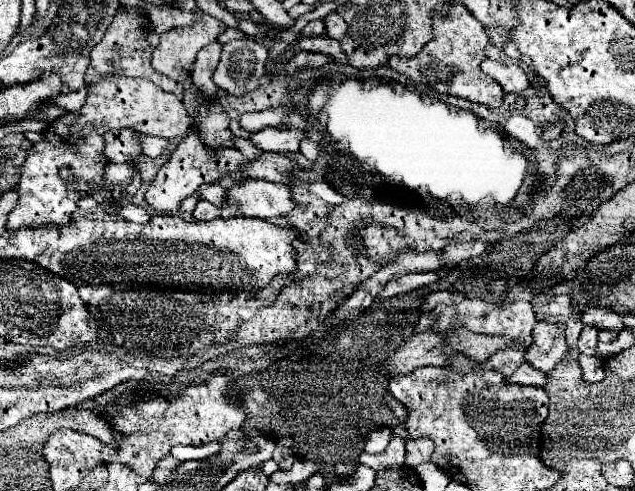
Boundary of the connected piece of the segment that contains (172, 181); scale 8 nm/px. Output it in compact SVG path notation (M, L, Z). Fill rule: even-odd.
M190 130L190 134L176 146L176 152L170 156L170 160L158 170L154 182L148 186L148 190L144 194L144 200L154 212L176 214L180 202L186 196L190 196L198 186L210 184L232 172L240 172L242 166L248 162L250 160L236 150L222 150L222 154L218 154L218 158L214 158L214 154L208 154L206 146L202 146L202 142L198 142L198 134L194 134Z

